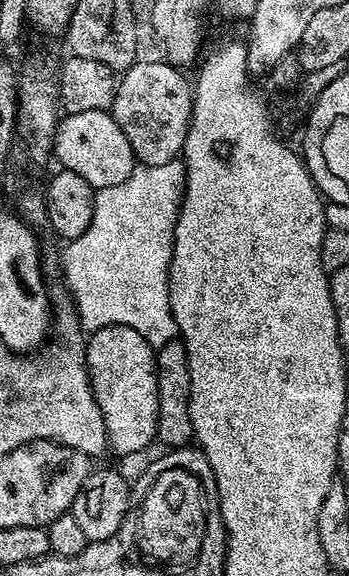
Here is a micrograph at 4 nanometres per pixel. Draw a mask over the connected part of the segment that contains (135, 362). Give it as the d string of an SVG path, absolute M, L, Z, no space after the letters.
M100 326L89 335L86 344L86 371L90 374L90 387L100 404L104 428L108 432L108 446L118 454L138 454L158 436L158 375L155 347L127 326Z

